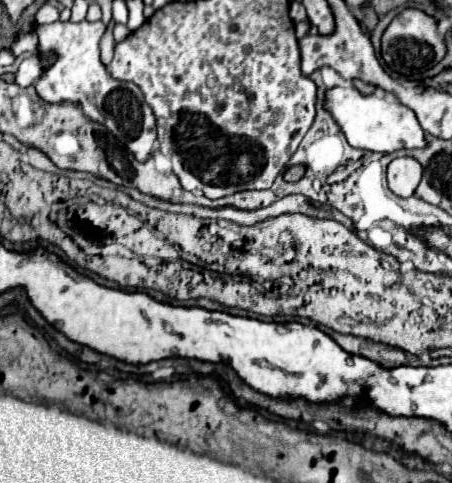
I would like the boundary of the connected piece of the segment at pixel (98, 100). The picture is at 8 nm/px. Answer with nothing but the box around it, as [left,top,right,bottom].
[34,22,156,162]

